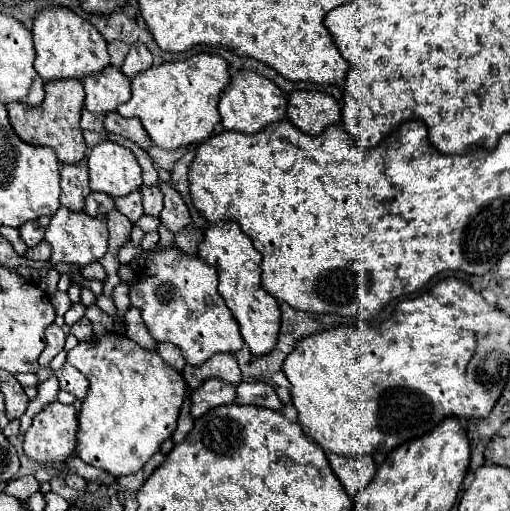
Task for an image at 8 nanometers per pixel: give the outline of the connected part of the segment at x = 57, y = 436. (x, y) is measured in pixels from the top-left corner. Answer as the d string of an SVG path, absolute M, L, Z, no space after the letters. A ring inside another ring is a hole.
M50 405L44 413L38 413L32 419L30 429L24 433L24 453L38 463L54 463L64 461L74 455L76 449L76 431L78 431L78 413L72 405Z

